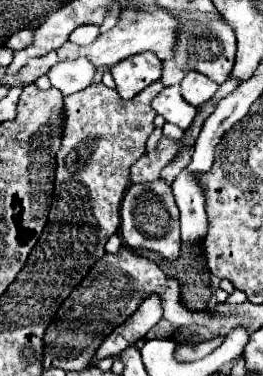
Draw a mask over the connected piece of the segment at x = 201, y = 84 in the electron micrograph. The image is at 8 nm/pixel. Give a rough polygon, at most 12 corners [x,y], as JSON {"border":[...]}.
{"border":[[202,73],[182,79],[182,97],[198,107],[218,85]]}

